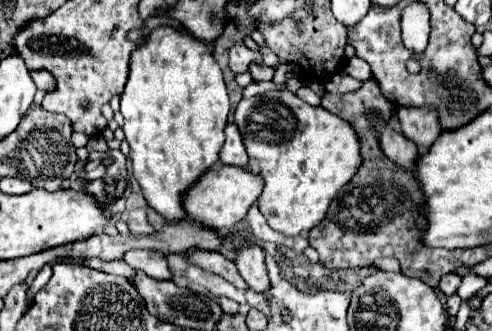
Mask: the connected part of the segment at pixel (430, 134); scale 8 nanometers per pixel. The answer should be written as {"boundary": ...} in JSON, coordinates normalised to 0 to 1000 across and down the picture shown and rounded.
{"boundary":[[[807,323],[807,335],[815,366],[815,402],[856,456],[872,450],[896,402],[888,335],[872,323]]]}

